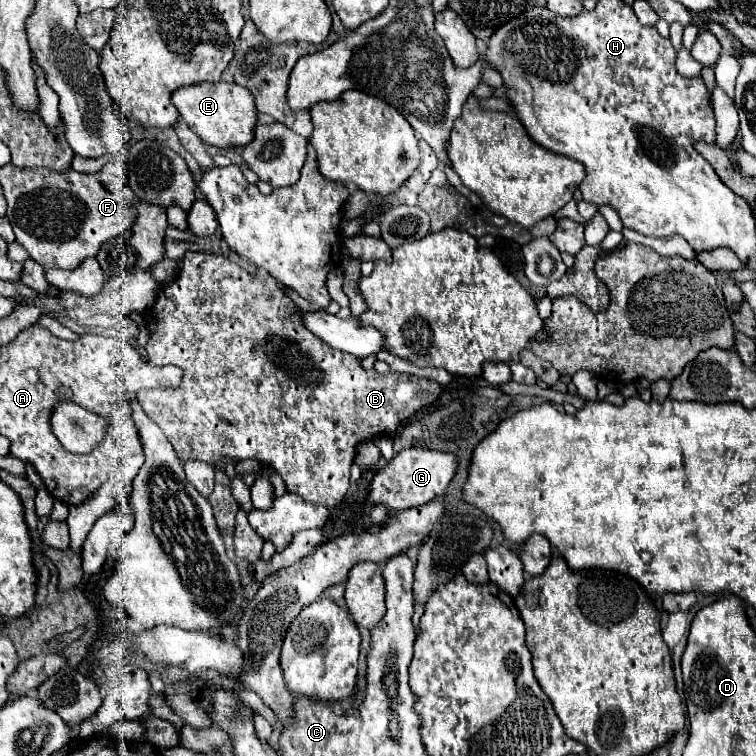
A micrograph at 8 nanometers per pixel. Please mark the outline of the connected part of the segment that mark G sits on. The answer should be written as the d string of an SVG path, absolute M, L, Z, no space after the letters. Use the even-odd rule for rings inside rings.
M408 448L398 452L384 468L380 468L370 484L370 492L366 498L368 506L382 504L388 510L406 510L406 508L416 508L424 506L430 500L438 498L444 494L446 486L450 484L454 472L456 472L458 460L452 454L444 452L428 452L422 448Z

